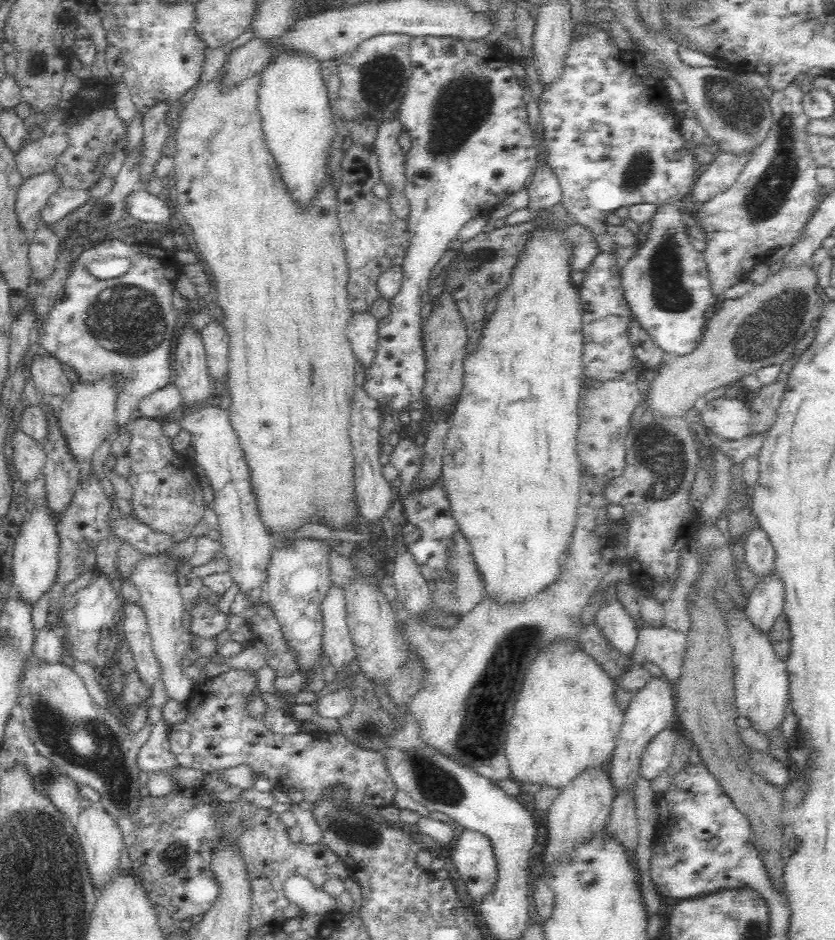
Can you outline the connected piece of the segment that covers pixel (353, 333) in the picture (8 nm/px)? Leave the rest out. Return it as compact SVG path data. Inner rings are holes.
M370 311L357 313L348 320L347 337L356 361L366 368L376 352L378 319Z

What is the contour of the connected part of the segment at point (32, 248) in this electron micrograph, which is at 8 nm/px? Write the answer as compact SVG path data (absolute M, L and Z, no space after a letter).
M42 223L38 227L29 241L28 253L34 279L46 278L52 272L61 240L54 226Z

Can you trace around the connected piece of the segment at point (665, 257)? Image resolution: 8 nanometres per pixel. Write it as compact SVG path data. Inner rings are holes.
M682 203L658 205L646 240L620 271L620 286L631 314L668 357L688 354L698 346L708 315L720 300L711 292L703 253L690 243L687 230L692 209Z

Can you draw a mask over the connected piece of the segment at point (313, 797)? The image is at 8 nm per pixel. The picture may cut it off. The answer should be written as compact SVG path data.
M230 668L222 674L218 672L217 675L196 684L190 698L186 701L186 708L190 713L188 720L172 725L168 734L168 747L175 754L177 764L201 770L205 774L246 764L254 772L265 774L266 778L274 782L276 789L280 789L280 786L294 788L294 790L302 789L304 802L309 803L327 802L328 798L335 798L333 796L335 793L342 793L342 798L336 800L336 805L340 807L350 805L366 808L392 804L398 789L388 776L378 750L360 746L357 742L341 735L330 738L315 732L278 733L272 730L262 717L254 717L254 714L250 714L250 700L259 689L256 671L248 672L236 668Z

